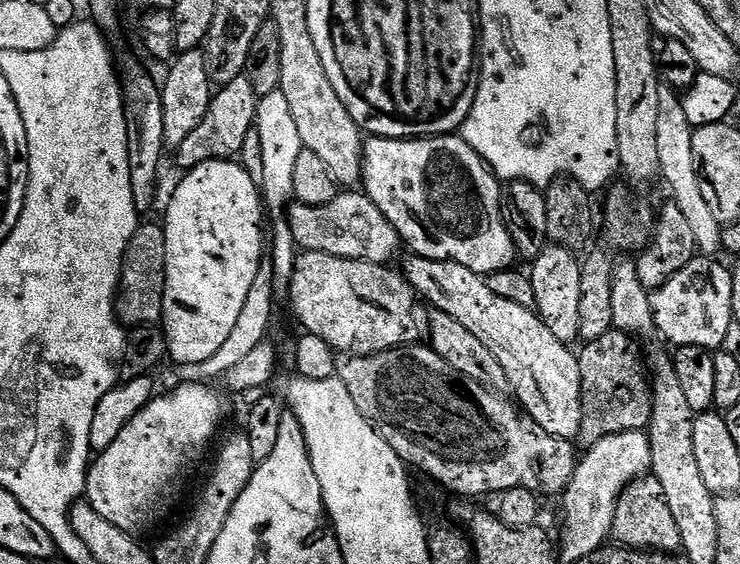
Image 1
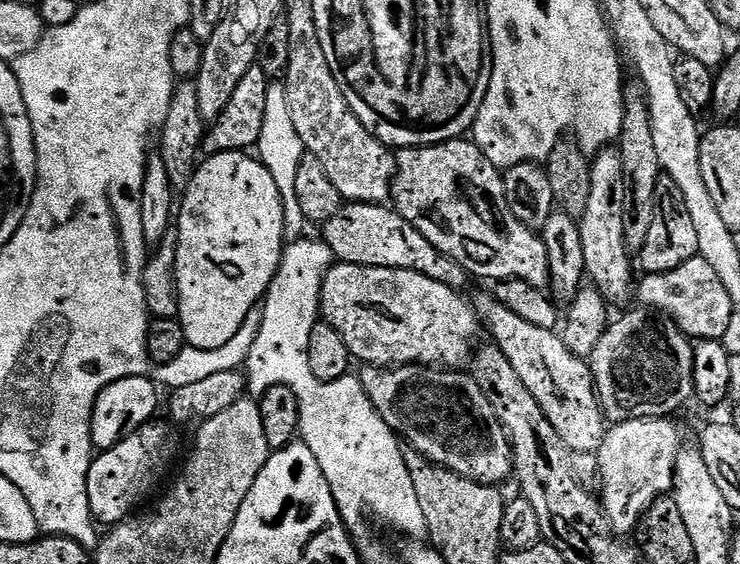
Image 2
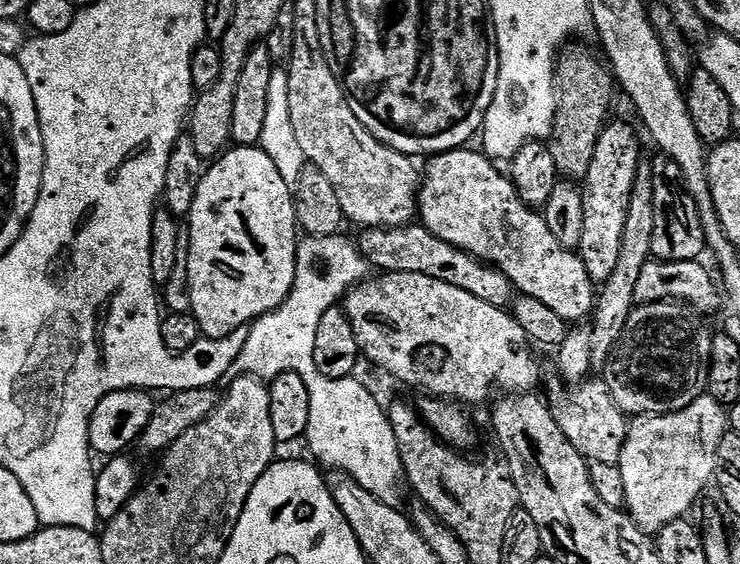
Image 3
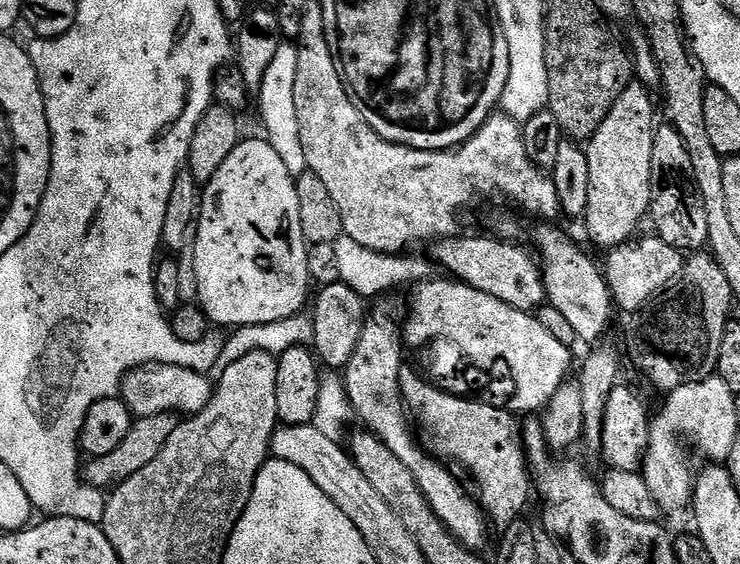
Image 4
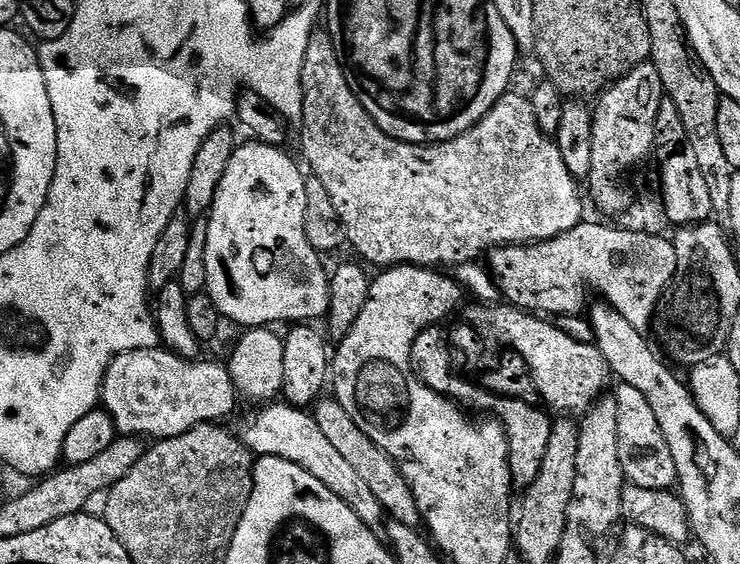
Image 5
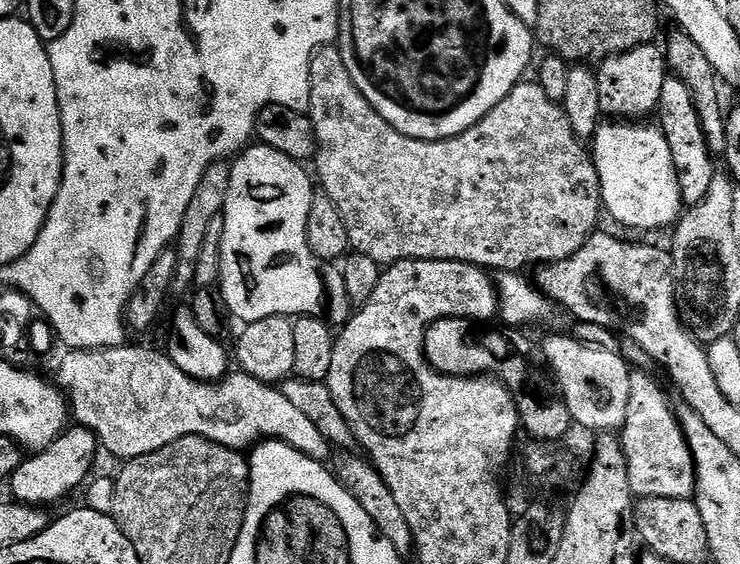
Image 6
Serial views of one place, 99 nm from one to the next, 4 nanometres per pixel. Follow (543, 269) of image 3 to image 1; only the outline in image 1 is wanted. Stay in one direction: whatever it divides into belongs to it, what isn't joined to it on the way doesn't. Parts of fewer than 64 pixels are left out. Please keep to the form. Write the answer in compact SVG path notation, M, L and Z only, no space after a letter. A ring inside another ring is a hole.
M463 135L426 136L411 140L391 140L385 136L368 136L362 153L364 161L360 171L362 191L382 210L400 235L405 245L412 247L417 256L431 260L458 262L480 276L487 278L492 272L511 269L517 263L518 253L504 225L500 203L501 181L493 176L484 159L469 146Z

